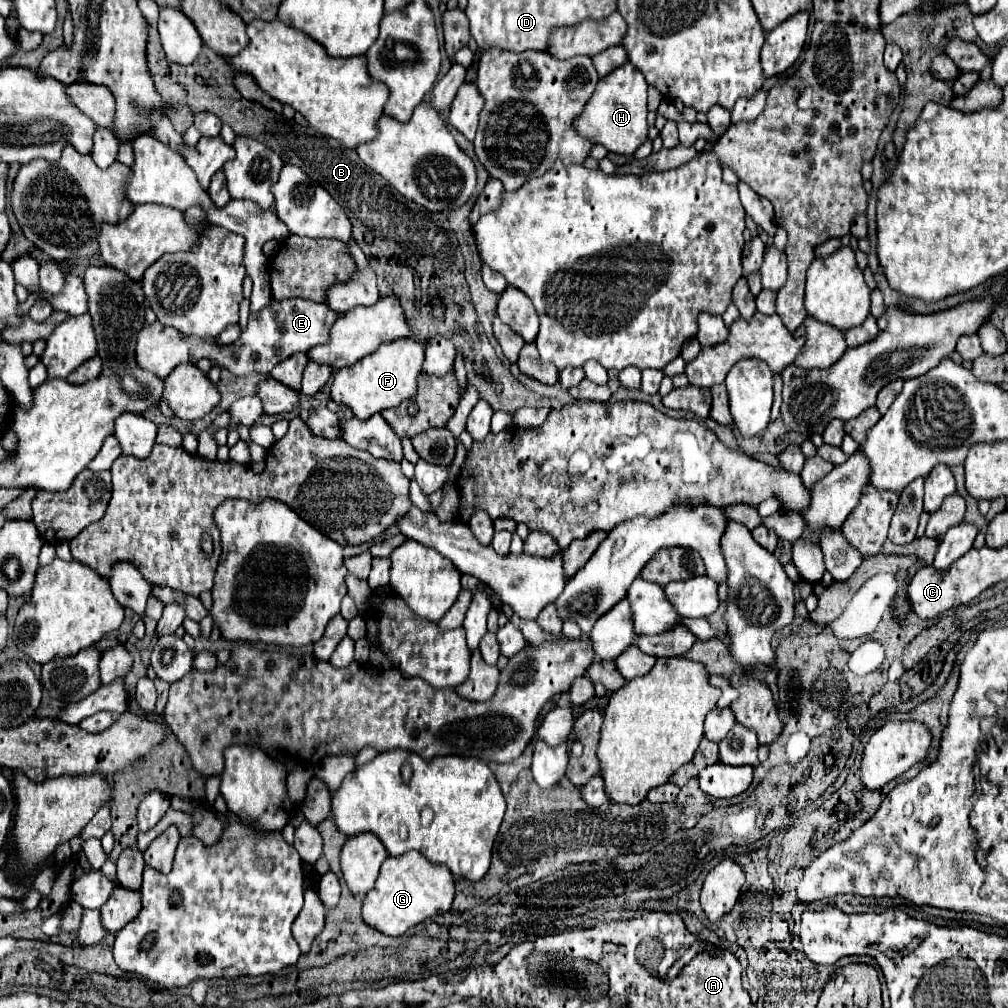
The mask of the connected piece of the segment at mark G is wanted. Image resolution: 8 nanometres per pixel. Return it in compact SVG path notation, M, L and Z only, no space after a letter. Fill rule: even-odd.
M407 852L401 856L387 856L381 864L375 888L363 898L361 916L363 922L387 936L403 936L409 928L439 916L451 908L455 894L453 874L445 866L435 866L417 852Z

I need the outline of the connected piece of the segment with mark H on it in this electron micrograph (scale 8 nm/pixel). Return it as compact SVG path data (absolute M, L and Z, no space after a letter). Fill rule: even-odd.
M631 62L621 64L605 78L599 78L593 96L585 104L581 118L575 122L577 132L585 138L593 138L597 144L603 144L609 152L623 156L633 154L647 140L647 88L649 84L637 66Z

